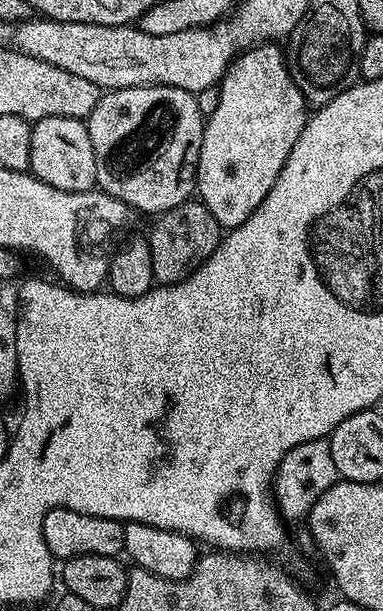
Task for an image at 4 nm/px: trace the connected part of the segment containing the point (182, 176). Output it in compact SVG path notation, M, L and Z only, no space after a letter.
M171 86L111 90L103 93L85 123L96 160L97 189L111 194L130 207L131 211L143 210L149 216L160 215L165 210L191 201L198 180L198 157L204 125L204 115L200 112L195 95L184 92L184 88Z

